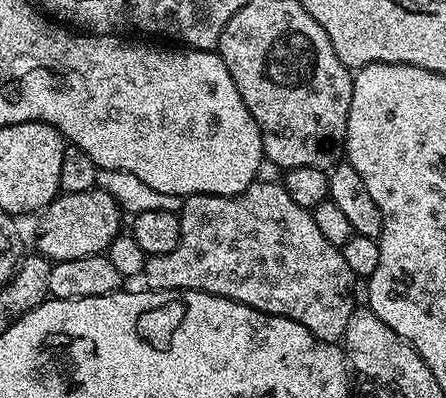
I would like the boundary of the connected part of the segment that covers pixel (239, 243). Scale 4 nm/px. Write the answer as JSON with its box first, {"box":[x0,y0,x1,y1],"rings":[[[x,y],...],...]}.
{"box":[144,182,355,341],"rings":[[[254,182],[246,192],[234,196],[184,197],[179,213],[181,233],[179,246],[171,254],[150,256],[145,262],[144,287],[159,292],[206,292],[231,298],[272,316],[291,318],[299,326],[307,326],[320,340],[344,341],[347,322],[355,307],[351,266],[343,262],[341,250],[329,244],[315,227],[312,211],[298,206],[280,183]]]}

